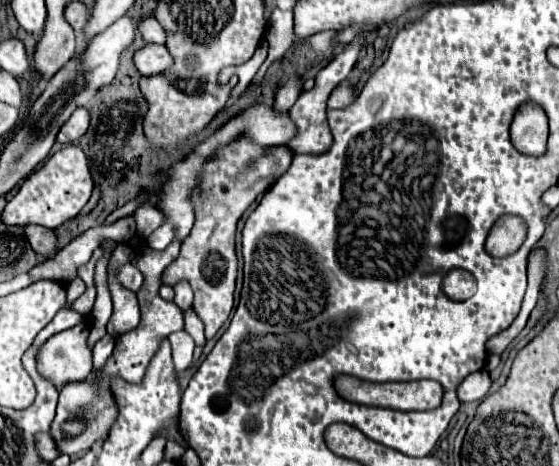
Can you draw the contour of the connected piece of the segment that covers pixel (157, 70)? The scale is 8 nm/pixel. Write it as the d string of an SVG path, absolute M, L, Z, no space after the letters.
M146 44L134 56L134 64L142 76L156 76L166 72L172 66L172 60L174 58L170 56L170 52L158 44Z

